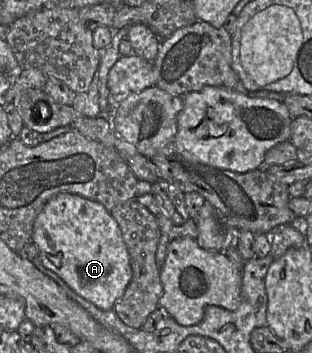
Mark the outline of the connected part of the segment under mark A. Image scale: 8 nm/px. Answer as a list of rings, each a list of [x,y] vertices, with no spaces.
[[[71,193],[51,198],[38,214],[33,228],[32,242],[38,248],[38,259],[56,273],[74,292],[101,310],[111,310],[124,294],[132,278],[127,246],[117,221],[101,203]]]

